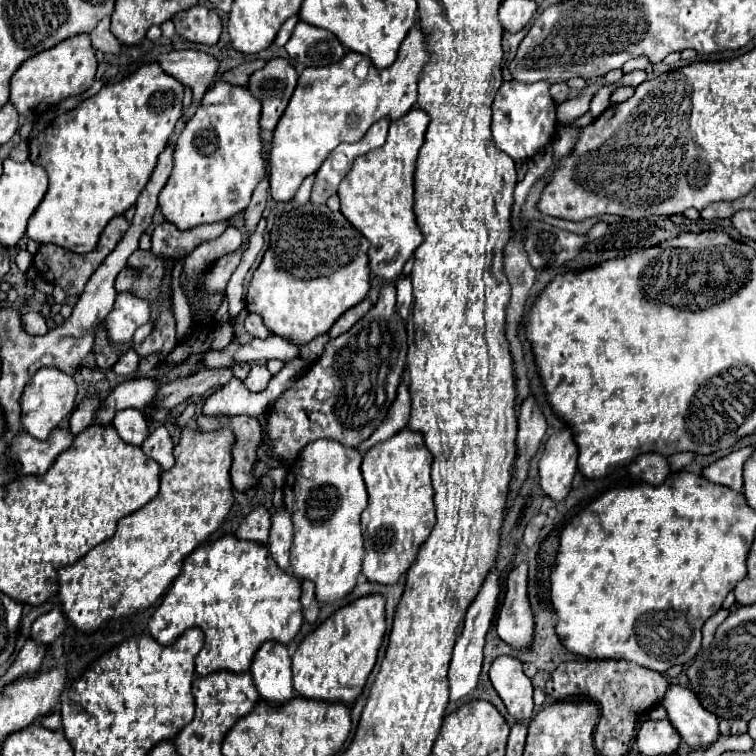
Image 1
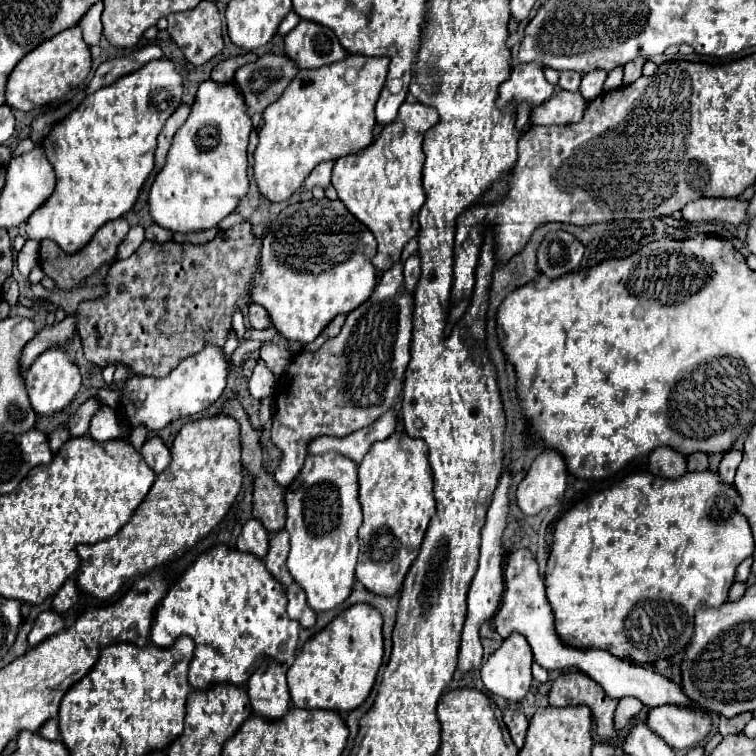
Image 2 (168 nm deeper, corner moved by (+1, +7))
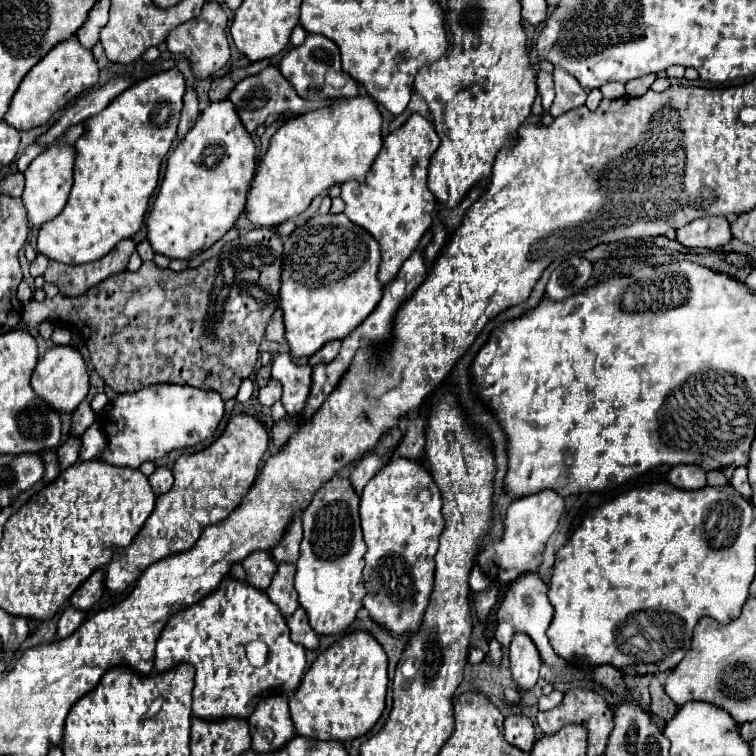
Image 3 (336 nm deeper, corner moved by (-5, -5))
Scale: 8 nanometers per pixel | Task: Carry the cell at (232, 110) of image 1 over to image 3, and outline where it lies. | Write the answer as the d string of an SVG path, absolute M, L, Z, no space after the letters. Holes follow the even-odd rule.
M226 100L210 102L196 120L194 128L184 136L184 140L176 146L176 150L170 154L166 162L160 192L146 220L148 242L152 250L170 260L190 260L196 254L208 250L214 242L218 242L244 212L246 194L254 178L254 168L256 168L256 146L250 134L244 132L244 126L240 124L236 110Z

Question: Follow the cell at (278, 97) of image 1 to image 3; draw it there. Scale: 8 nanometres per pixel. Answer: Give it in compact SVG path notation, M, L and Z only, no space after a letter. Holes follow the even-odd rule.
M268 66L260 74L248 76L242 82L238 82L234 86L234 90L228 94L228 100L234 104L238 116L248 132L254 132L260 124L264 124L264 120L270 114L304 114L314 108L310 102L300 100L300 96L296 96L296 90L288 84L288 80L284 80L284 76L280 74L280 70L276 66Z

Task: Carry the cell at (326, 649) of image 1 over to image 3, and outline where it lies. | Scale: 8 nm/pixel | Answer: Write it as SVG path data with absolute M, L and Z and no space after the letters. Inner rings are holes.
M364 630L342 636L316 658L298 690L290 696L290 716L298 736L348 742L364 736L386 706L388 660L382 646Z

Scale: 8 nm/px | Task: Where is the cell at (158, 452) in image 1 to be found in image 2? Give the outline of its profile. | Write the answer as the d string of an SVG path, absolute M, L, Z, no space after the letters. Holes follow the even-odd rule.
M154 434L154 436L150 436L144 444L142 444L142 456L144 456L144 460L148 462L148 466L156 472L156 474L160 474L162 470L166 470L168 466L170 466L170 462L172 462L172 454L170 454L170 450L168 450L168 446L164 444L164 440L158 436L158 434Z

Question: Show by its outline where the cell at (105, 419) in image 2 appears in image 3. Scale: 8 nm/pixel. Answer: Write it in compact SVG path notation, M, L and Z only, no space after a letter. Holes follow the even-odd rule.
M90 426L82 436L82 446L80 446L78 460L82 460L82 462L94 460L96 452L100 452L100 448L104 448L104 436L100 436L100 432L96 432L96 428Z

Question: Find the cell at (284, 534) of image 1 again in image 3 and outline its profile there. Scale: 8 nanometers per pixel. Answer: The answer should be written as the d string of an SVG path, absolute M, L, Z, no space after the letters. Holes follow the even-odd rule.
M278 564L278 572L272 578L270 588L266 590L268 598L280 608L284 618L290 618L298 608L296 590L294 590L294 574L296 566L292 564Z

